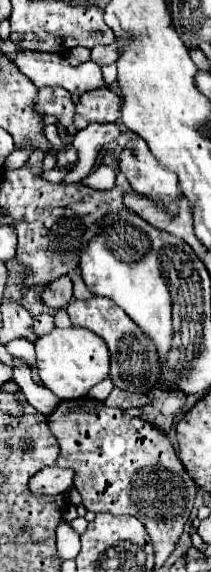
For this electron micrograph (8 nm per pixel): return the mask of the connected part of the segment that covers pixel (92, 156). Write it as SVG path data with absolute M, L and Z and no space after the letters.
M92 123L84 129L80 129L74 135L74 147L78 151L78 163L76 167L62 179L62 183L71 184L82 181L84 177L90 175L98 153L102 151L102 147L114 139L118 139L122 135L120 127L116 123Z

